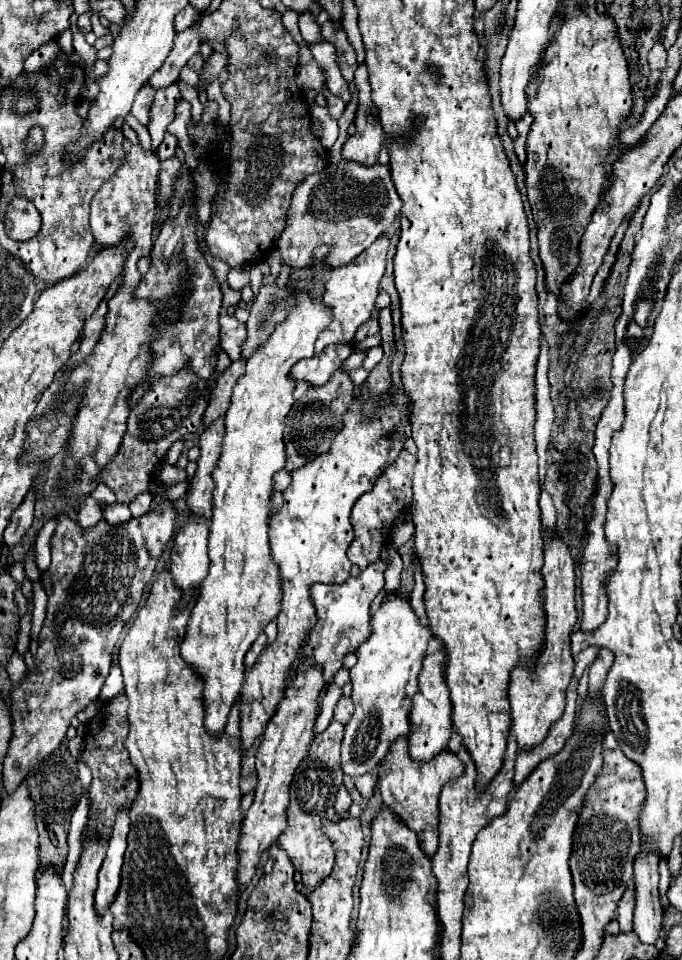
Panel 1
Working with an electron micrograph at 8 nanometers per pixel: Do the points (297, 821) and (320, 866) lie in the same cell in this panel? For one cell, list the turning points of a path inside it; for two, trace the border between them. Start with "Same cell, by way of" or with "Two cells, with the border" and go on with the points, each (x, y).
Same cell, by way of (307, 860)

